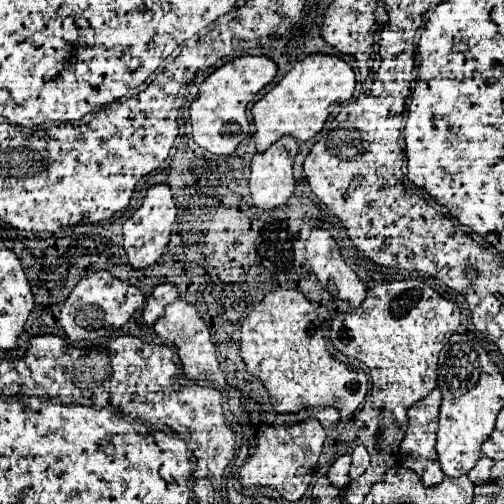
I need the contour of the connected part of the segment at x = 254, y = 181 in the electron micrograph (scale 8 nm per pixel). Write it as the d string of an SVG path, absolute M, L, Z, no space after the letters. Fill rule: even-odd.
M285 136L279 138L277 144L269 146L265 152L257 152L251 162L251 178L249 188L253 196L253 204L257 208L277 208L287 202L287 198L295 190L293 178L293 158L299 150L297 140Z

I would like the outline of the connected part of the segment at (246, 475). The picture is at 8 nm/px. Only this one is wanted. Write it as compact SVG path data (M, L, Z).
M309 418L293 426L267 428L259 440L253 456L239 468L239 480L243 486L273 486L287 500L299 500L313 478L313 470L321 456L325 442L325 430L319 420Z

